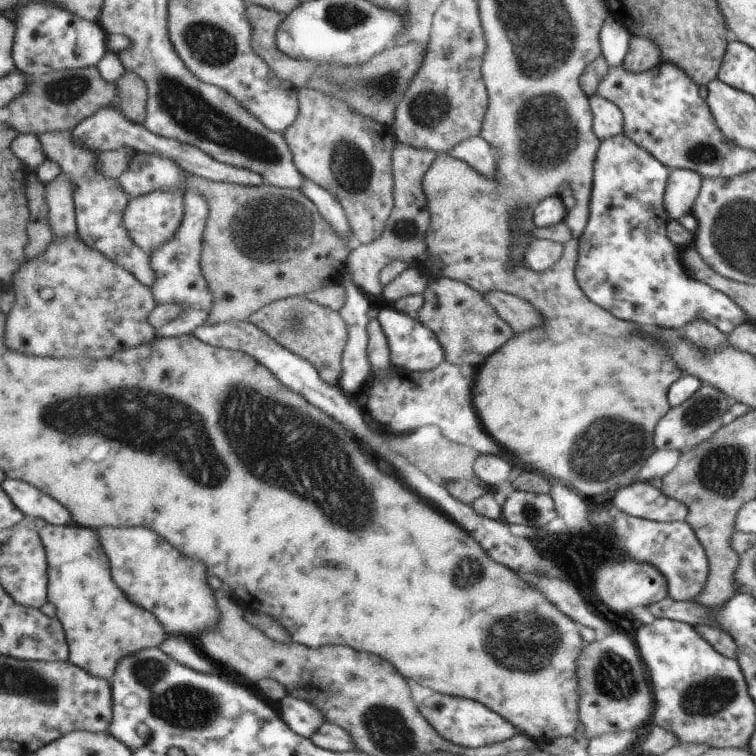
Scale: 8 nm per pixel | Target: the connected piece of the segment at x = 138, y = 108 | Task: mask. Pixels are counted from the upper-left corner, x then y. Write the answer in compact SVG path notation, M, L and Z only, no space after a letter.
M134 70L126 71L119 80L123 96L121 97L120 110L133 122L144 124L148 119L149 86L147 80L135 73Z

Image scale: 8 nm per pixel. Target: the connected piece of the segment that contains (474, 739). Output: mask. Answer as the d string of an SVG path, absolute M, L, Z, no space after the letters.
M434 694L422 702L420 712L424 712L423 715L427 721L436 729L436 732L440 733L440 736L465 747L478 748L493 745L521 734L520 730L508 722L508 719L498 716L496 712L476 700Z

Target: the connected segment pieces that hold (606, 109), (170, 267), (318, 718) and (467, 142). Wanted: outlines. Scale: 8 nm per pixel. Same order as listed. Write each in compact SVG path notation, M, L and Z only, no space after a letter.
M594 95L591 98L591 112L594 114L595 135L601 142L623 134L626 114L619 108L619 105L615 105L600 95Z
M198 189L188 191L185 199L187 200L187 215L178 236L152 253L152 268L156 270L158 282L154 288L151 288L158 305L178 301L183 304L185 313L180 318L172 320L170 324L156 328L157 337L190 335L198 327L198 322L204 323L209 320L210 313L215 310L216 306L217 298L207 279L202 260L206 250L207 226L211 218L210 204L208 204L208 198Z
M288 695L281 702L282 718L288 726L300 736L312 736L314 731L324 722L324 716L309 702Z
M476 135L461 140L462 144L456 144L450 154L460 158L460 160L468 160L470 164L476 164L476 168L480 168L480 172L484 174L492 174L495 164L492 164L492 154L490 154L490 146L485 138Z

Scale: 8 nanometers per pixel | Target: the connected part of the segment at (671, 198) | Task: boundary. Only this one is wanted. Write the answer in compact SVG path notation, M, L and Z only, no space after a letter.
M671 169L663 194L666 212L672 220L688 214L693 209L698 196L702 177L692 169Z

